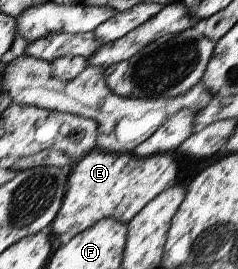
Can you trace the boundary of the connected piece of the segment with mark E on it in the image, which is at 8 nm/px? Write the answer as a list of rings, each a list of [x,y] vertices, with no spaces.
[[[97,148],[75,162],[67,179],[66,195],[51,223],[52,233],[61,236],[61,244],[104,218],[128,223],[148,202],[167,187],[177,176],[175,153],[159,153],[138,157],[133,153],[110,153]]]

